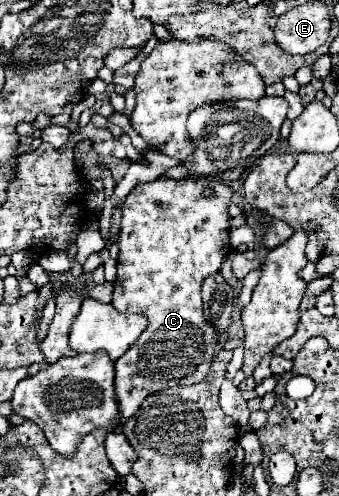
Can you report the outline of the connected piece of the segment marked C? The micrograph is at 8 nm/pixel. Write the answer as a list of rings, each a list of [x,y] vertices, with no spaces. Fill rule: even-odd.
[[[158,178],[154,182],[140,182],[132,188],[122,206],[122,226],[118,238],[118,274],[114,280],[114,308],[120,312],[144,314],[148,326],[144,334],[132,344],[124,356],[116,360],[116,398],[120,404],[122,422],[126,422],[142,404],[142,400],[158,390],[172,386],[190,386],[200,382],[214,360],[216,328],[204,318],[200,286],[202,280],[216,274],[230,252],[230,224],[228,204],[232,188],[214,178],[202,180],[172,180]],[[204,188],[216,192],[214,198],[202,196]]]

